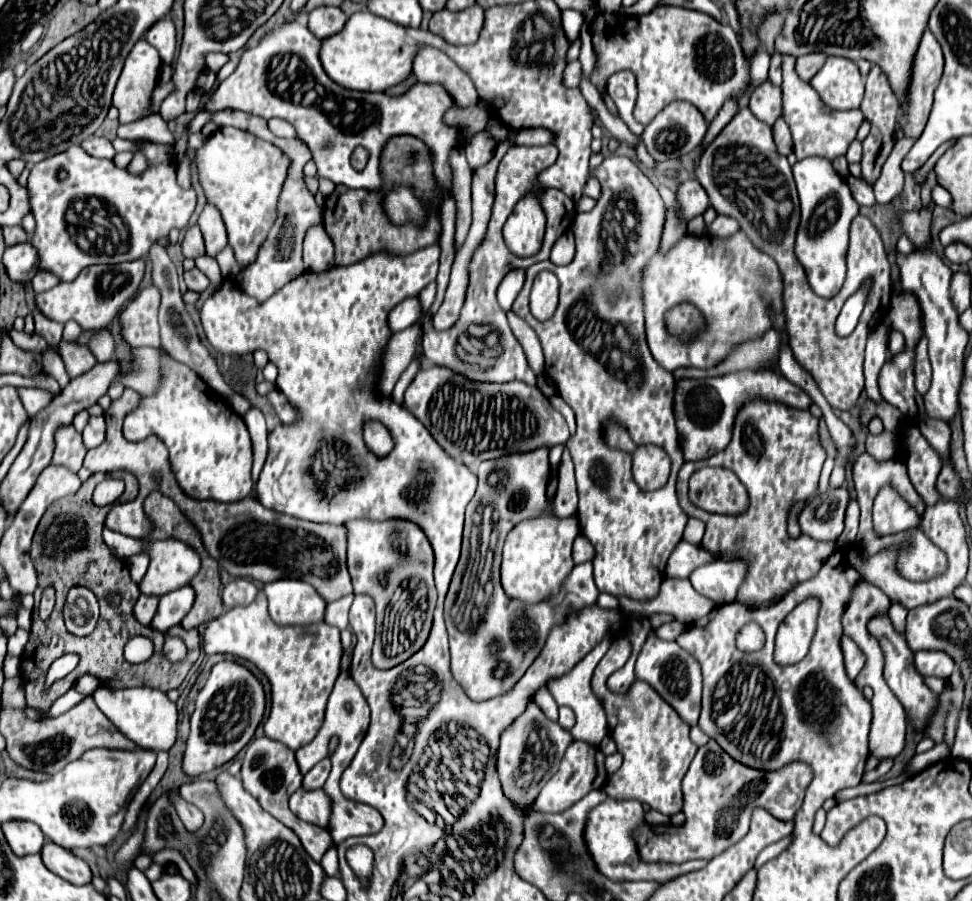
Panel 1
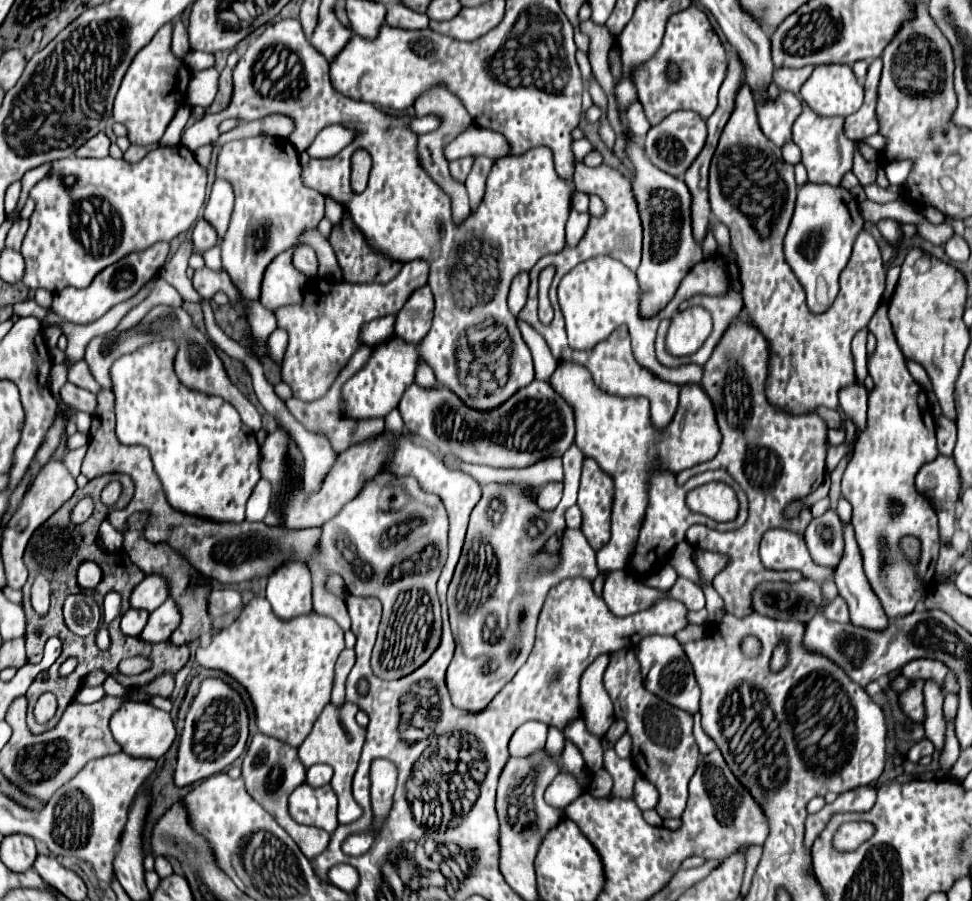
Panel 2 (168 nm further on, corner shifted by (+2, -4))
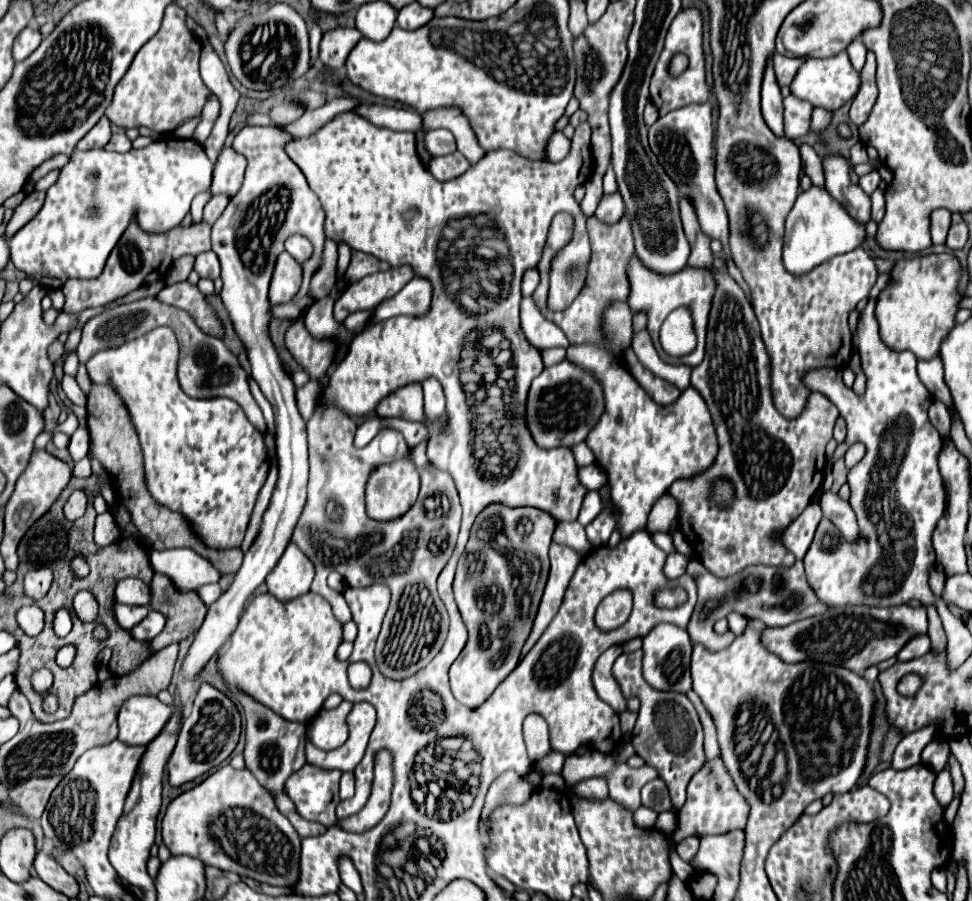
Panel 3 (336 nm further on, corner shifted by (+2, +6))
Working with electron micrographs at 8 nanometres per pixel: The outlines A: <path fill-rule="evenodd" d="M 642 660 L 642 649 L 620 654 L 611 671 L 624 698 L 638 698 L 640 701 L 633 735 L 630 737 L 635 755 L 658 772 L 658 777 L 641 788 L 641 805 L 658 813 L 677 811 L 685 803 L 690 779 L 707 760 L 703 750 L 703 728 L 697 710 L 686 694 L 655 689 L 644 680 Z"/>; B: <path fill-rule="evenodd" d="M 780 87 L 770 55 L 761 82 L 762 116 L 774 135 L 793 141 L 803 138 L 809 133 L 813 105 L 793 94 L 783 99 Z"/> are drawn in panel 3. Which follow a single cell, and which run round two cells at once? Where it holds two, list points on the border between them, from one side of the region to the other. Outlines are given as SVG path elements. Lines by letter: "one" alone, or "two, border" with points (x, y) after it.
A: two, border (658, 777), (665, 784), (670, 804), (674, 809)
B: two, border (783, 99), (782, 124), (785, 136)

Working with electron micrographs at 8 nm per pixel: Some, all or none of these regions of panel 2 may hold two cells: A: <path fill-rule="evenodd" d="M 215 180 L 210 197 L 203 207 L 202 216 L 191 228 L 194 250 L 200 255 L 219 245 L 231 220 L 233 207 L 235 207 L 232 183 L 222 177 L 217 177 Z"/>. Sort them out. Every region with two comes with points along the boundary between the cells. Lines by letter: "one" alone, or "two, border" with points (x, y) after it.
A: two, border (202, 215), (216, 231), (219, 239)

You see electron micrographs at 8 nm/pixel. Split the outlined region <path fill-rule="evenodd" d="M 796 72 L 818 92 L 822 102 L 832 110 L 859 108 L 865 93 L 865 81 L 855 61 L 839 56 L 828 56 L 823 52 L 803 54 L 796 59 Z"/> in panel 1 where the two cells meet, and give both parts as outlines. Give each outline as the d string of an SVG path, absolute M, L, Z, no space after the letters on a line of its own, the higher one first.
M823 52L803 54L796 59L796 72L799 74L800 78L804 79L804 81L810 82L810 79L822 69L827 58L828 55Z
M828 56L809 84L832 110L859 108L865 93L865 81L857 63L839 56Z

